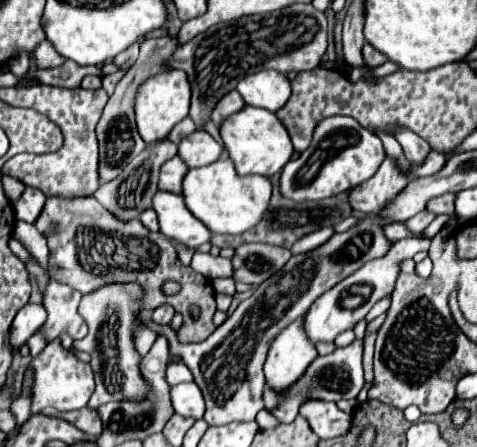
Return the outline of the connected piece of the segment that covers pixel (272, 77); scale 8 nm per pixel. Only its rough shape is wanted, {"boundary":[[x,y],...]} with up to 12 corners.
{"boundary":[[285,74],[245,76],[237,92],[245,104],[277,112],[289,100]]}

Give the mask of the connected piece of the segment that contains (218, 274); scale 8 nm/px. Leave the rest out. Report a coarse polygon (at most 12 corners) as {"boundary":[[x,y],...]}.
{"boundary":[[197,250],[191,268],[213,280],[231,278],[229,258]]}

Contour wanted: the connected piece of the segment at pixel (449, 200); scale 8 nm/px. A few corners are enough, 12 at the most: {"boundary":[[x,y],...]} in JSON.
{"boundary":[[441,194],[429,202],[435,214],[455,212],[455,194]]}

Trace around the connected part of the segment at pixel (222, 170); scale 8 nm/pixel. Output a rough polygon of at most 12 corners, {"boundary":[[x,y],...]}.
{"boundary":[[229,158],[191,168],[187,210],[213,234],[261,220],[269,178],[239,176]]}

